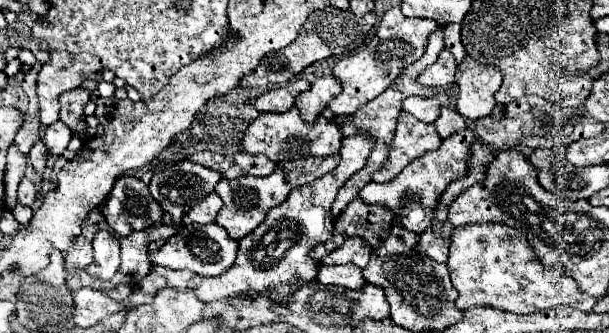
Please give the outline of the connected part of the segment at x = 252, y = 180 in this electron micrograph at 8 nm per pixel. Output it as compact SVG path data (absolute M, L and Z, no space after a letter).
M332 154L330 158L306 156L306 158L296 158L290 162L278 162L276 170L270 176L240 176L234 180L222 178L216 186L216 192L224 200L224 206L218 212L216 224L222 226L230 234L230 238L234 238L234 240L244 238L262 222L262 218L266 216L266 212L270 208L274 208L286 200L290 190L304 186L320 176L326 176L330 170L334 170L334 166L338 162L340 162L340 154Z

